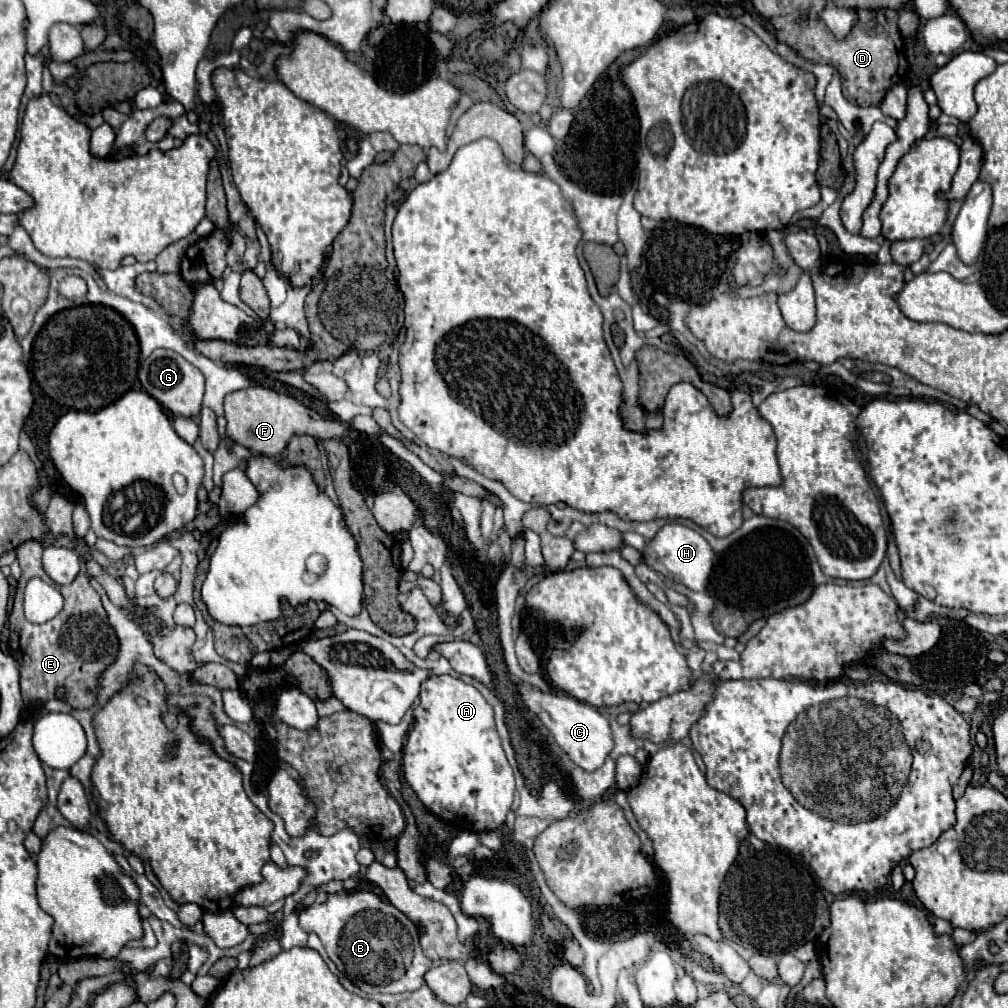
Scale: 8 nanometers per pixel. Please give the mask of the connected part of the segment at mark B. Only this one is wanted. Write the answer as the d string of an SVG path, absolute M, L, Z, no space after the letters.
M342 891L328 895L324 903L314 903L300 911L300 927L320 937L334 965L364 993L416 991L424 983L424 973L432 965L418 945L418 931L412 921L408 921L408 917L404 917L404 913L392 903L370 891Z

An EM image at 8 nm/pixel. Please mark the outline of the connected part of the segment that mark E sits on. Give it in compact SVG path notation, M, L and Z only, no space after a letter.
M32 539L24 541L22 545L16 547L18 561L22 567L22 577L18 579L18 587L16 587L16 595L14 595L14 607L10 613L10 653L20 665L22 697L24 697L26 705L40 705L40 703L54 697L54 691L58 685L64 685L68 691L68 703L74 709L88 709L88 707L96 705L100 677L112 665L112 661L116 661L116 649L120 649L120 645L116 645L116 633L112 633L112 625L108 625L108 615L104 613L100 595L92 589L90 579L84 573L78 573L78 577L72 581L72 585L60 585L58 587L62 597L64 597L64 609L54 619L50 619L48 623L42 623L42 625L34 625L24 617L24 587L26 587L26 583L32 577L48 579L48 575L42 567L42 551L44 551L42 545L38 541L32 541Z

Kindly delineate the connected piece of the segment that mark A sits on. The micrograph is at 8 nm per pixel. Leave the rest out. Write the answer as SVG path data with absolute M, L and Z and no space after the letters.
M430 675L420 691L420 705L414 709L414 725L402 753L402 767L408 785L428 811L464 831L490 831L504 823L514 799L514 773L508 765L500 735L494 725L494 711L482 693L462 679L450 675Z

